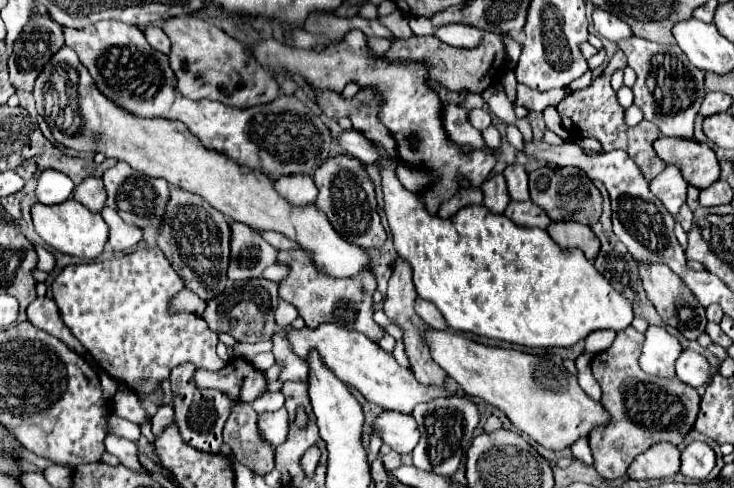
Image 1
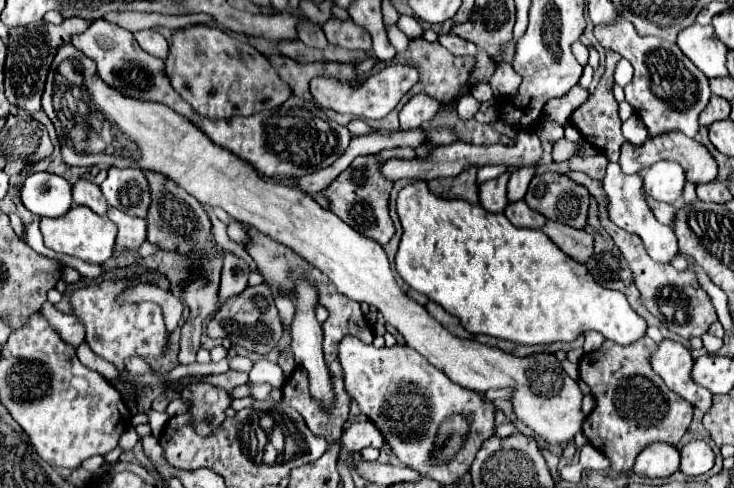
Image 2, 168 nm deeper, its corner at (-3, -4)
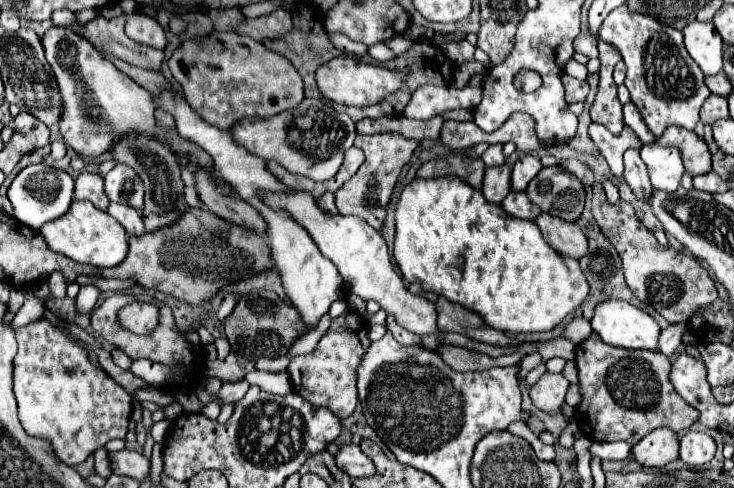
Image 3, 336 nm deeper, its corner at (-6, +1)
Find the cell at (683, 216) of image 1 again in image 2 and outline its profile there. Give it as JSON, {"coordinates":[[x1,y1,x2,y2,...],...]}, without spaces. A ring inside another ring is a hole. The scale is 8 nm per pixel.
{"coordinates":[[646,195,646,201,648,201,650,209,654,211,656,219,658,219,660,223,664,223,664,225,670,225,670,219,674,219,674,211,678,211,678,209,676,209,676,205,668,205,668,203,654,201,654,199,652,199,652,197,648,197,648,195]]}

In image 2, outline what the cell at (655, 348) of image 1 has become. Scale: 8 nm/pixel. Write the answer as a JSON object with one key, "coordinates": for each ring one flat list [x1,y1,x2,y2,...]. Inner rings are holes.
{"coordinates":[[664,339,650,357,654,373,664,379,666,387,676,391,680,397,684,397,694,407,700,407,706,413,712,403,712,393,698,387,690,379,692,363,694,359,690,355,690,349,686,349,682,343,672,339]]}

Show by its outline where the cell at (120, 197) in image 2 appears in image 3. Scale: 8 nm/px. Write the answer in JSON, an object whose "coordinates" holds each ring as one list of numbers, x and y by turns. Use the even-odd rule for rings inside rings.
{"coordinates":[[117,164,105,176,105,192,111,202,125,202,137,210,143,208,143,182,139,174,125,164]]}

